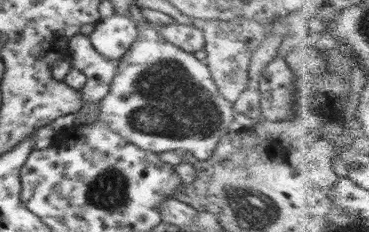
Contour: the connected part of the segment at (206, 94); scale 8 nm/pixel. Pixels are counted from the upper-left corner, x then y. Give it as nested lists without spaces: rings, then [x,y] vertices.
[[[140,21],[138,28],[138,39],[120,58],[108,93],[98,104],[98,119],[144,150],[186,151],[206,161],[220,138],[231,132],[233,101],[218,91],[206,62],[167,42],[146,21]]]

